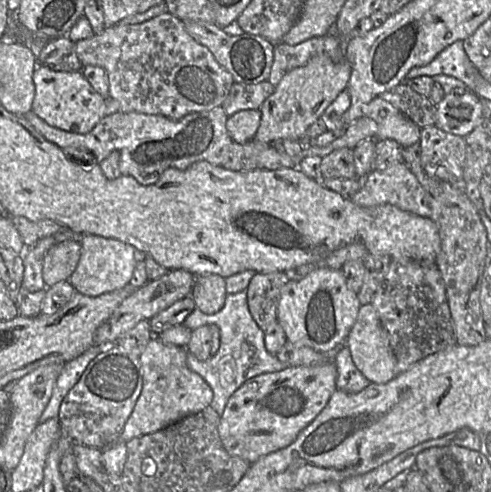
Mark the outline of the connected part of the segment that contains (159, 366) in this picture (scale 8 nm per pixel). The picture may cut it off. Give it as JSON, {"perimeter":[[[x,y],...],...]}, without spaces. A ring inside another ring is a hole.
{"perimeter":[[[154,336],[139,357],[143,387],[119,436],[121,442],[157,432],[186,416],[197,414],[210,406],[213,399],[211,387],[188,367],[186,348],[165,344]]]}

